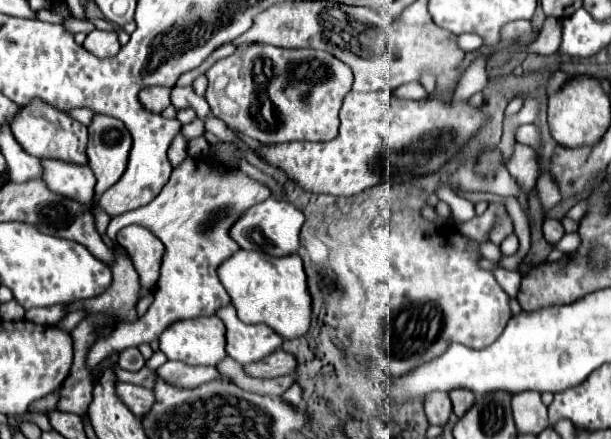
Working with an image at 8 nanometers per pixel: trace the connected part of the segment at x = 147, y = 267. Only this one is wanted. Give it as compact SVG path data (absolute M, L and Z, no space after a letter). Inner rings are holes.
M128 225L124 227L118 235L116 241L130 253L132 263L140 275L142 283L142 295L154 291L156 281L158 281L158 269L160 269L160 259L164 255L164 245L162 241L152 235L142 225Z

